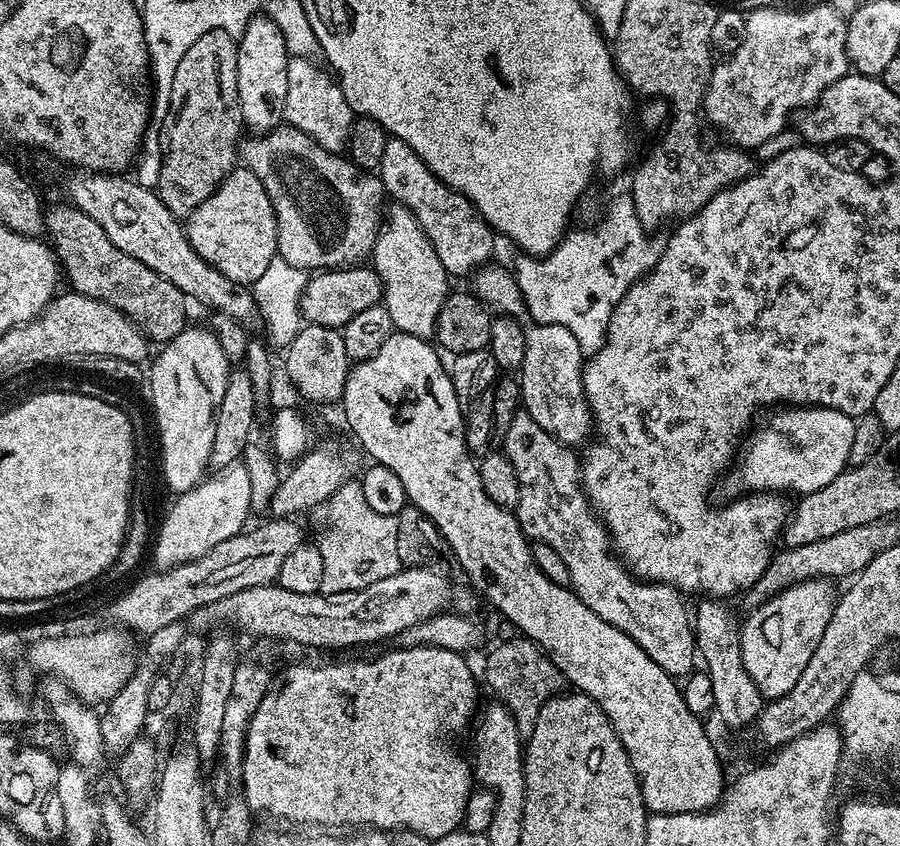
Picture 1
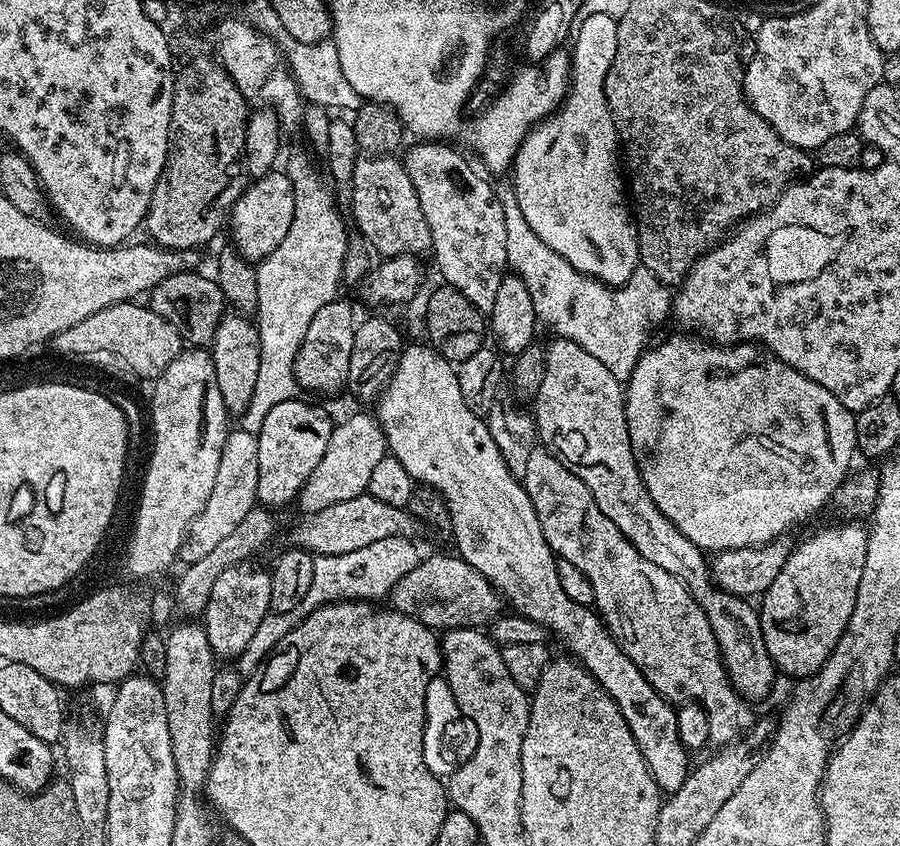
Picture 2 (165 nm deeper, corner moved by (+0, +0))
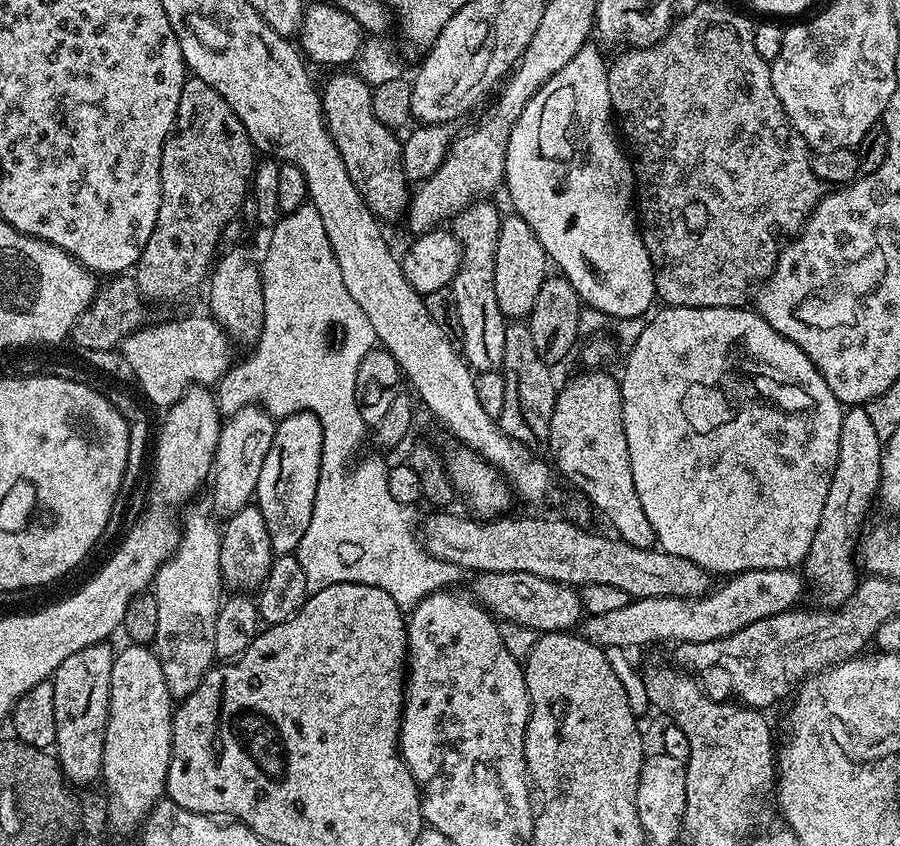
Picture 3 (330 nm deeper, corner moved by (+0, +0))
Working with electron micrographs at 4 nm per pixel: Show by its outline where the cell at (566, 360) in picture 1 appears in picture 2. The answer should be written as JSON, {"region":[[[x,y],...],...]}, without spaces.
{"region":[[[556,338],[553,341],[544,354],[542,386],[538,386],[534,401],[539,443],[556,453],[566,470],[588,487],[594,502],[598,502],[598,510],[622,530],[630,546],[634,546],[646,562],[654,562],[654,566],[678,578],[694,602],[702,606],[736,693],[749,702],[766,699],[772,692],[778,669],[762,638],[759,611],[753,605],[751,608],[745,597],[720,591],[712,581],[710,560],[704,549],[694,546],[694,542],[654,506],[654,498],[650,498],[642,482],[640,467],[632,453],[621,380],[614,378],[594,354],[586,354],[573,340]]]}

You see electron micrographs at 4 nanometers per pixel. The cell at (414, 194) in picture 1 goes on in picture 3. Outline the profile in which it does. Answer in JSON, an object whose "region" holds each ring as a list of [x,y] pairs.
{"region":[[[476,202],[455,217],[450,224],[450,231],[460,243],[462,250],[462,262],[458,274],[452,279],[450,295],[457,306],[458,321],[461,323],[462,355],[468,367],[477,373],[497,371],[504,362],[506,317],[502,314],[502,310],[498,310],[498,298],[494,298],[494,254],[498,246],[498,230],[501,219],[501,209],[495,203]]]}

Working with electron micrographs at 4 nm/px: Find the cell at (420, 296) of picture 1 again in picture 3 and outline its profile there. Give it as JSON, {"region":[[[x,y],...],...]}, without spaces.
{"region":[[[340,70],[337,76],[332,76],[322,84],[322,103],[324,105],[324,123],[328,126],[328,133],[338,146],[338,154],[342,154],[342,162],[346,162],[346,174],[350,174],[350,182],[364,199],[364,205],[381,221],[396,220],[405,215],[410,203],[410,181],[404,177],[404,167],[400,157],[402,140],[393,129],[382,126],[378,118],[374,118],[372,105],[372,88],[359,75]]]}

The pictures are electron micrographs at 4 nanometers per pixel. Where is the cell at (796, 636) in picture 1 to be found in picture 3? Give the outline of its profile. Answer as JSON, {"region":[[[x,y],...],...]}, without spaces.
{"region":[[[852,406],[845,411],[838,456],[832,485],[826,494],[826,506],[822,506],[820,525],[802,565],[802,575],[811,591],[813,588],[818,595],[824,596],[828,603],[825,605],[828,606],[843,606],[856,593],[858,541],[865,527],[864,519],[872,508],[872,496],[874,500],[880,490],[880,463],[884,457],[884,448],[874,425],[870,423],[867,407]]]}

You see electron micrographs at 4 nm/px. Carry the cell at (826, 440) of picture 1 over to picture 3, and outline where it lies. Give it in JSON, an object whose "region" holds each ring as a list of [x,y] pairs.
{"region":[[[664,306],[661,309],[661,312],[652,321],[649,319],[645,323],[642,334],[638,334],[638,338],[627,349],[628,361],[624,364],[624,376],[619,377],[620,393],[622,394],[622,418],[624,419],[624,429],[626,430],[626,446],[630,450],[630,470],[634,474],[634,490],[638,490],[638,499],[642,501],[642,510],[646,514],[646,518],[650,518],[650,526],[654,526],[656,544],[663,551],[674,554],[678,558],[686,558],[717,577],[722,576],[720,578],[731,578],[741,572],[753,572],[754,570],[770,570],[771,568],[795,569],[797,566],[803,565],[804,559],[808,557],[810,546],[814,542],[814,534],[820,525],[822,506],[826,506],[826,494],[832,485],[832,475],[839,458],[838,444],[842,434],[842,418],[844,417],[845,409],[830,390],[830,386],[826,386],[822,374],[812,365],[810,358],[806,358],[806,354],[802,354],[802,350],[798,350],[798,346],[794,346],[794,342],[790,342],[785,336],[778,334],[778,330],[774,330],[774,326],[770,326],[770,322],[763,320],[759,312],[751,307],[669,308]]]}

